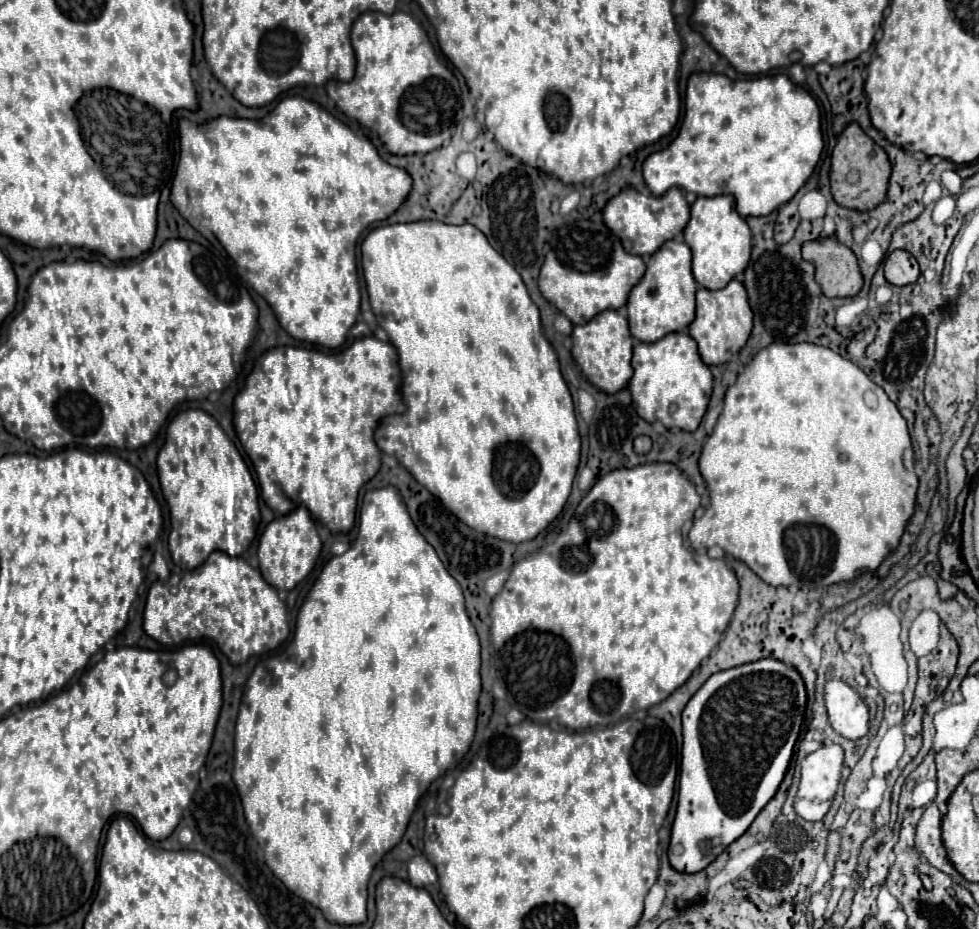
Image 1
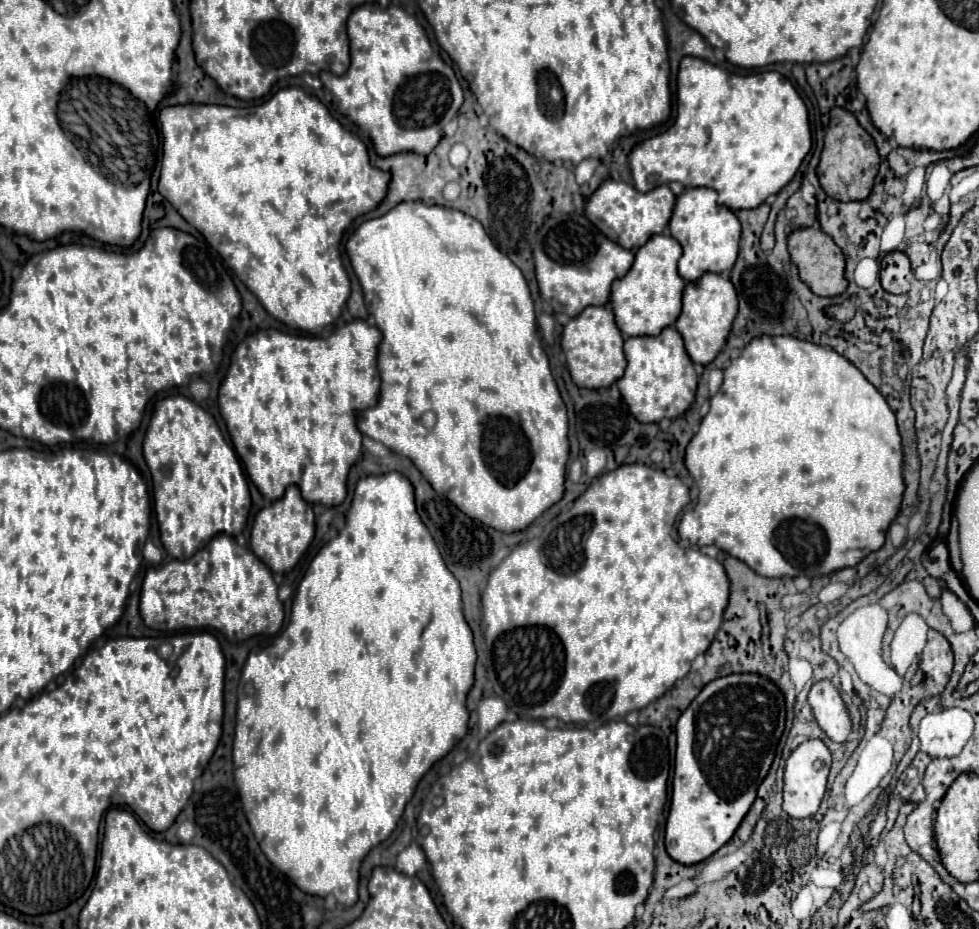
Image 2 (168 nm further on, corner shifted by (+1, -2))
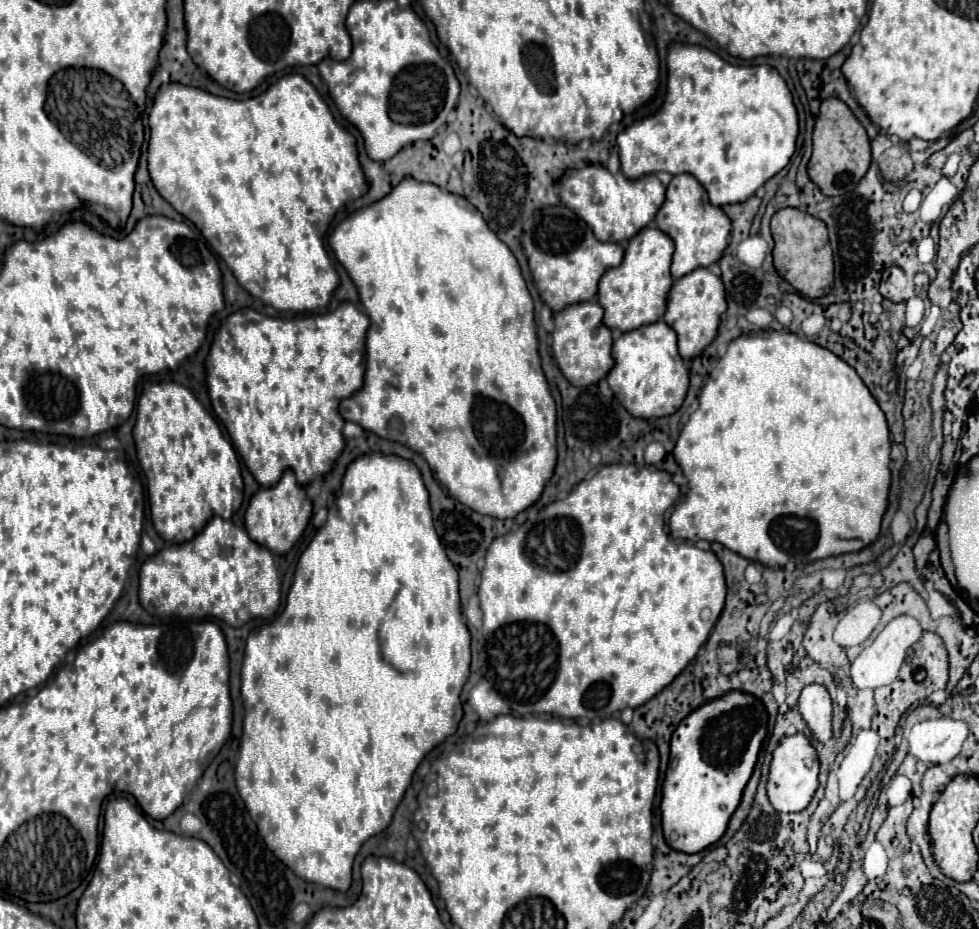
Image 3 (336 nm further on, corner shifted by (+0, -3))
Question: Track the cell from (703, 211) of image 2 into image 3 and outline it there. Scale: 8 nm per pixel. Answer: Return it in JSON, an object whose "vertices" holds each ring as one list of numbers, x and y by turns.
{"vertices":[[685,173,673,177,671,185,667,187,667,199,659,209,655,223,675,243,675,253,671,263,671,275,675,279,685,277,687,273,699,267,709,267,717,263,725,255,725,249,729,245,731,219,725,215,721,207,711,205,701,183,695,177,689,177]]}

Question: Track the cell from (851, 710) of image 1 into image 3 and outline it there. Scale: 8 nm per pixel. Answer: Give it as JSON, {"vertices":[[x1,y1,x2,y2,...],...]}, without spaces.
{"vertices":[[807,685,799,697,799,713,807,721,813,737,821,743,833,739,833,703,823,685]]}

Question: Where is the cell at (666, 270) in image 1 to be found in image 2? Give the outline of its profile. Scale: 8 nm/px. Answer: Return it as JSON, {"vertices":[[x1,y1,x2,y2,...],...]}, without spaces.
{"vertices":[[656,234,644,246,638,248,632,268,612,282,610,306,616,324,624,338,630,336,656,336,666,326,674,324,682,310,684,280,678,276,678,260,682,248,670,234]]}

